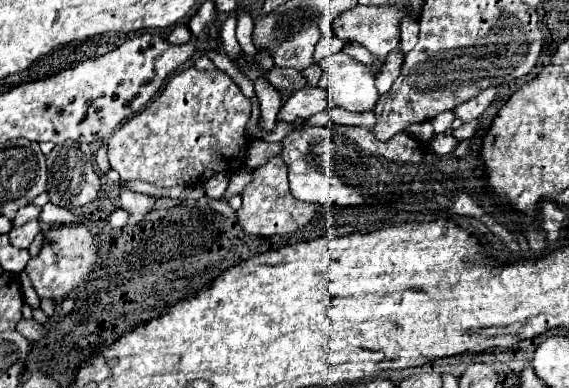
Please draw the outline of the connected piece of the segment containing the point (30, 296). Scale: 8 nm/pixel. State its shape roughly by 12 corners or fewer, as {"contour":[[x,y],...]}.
{"contour":[[19,274],[24,301],[32,308],[40,306],[40,299],[28,277]]}

